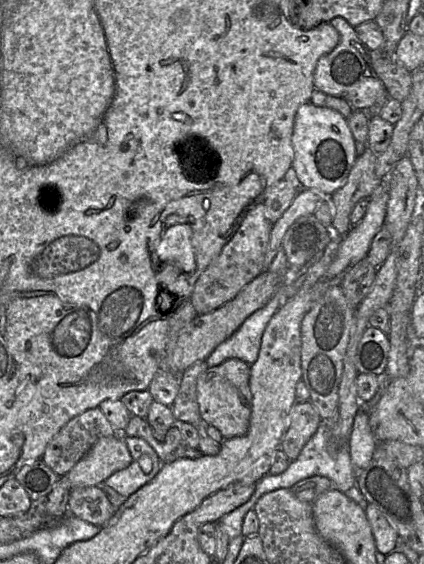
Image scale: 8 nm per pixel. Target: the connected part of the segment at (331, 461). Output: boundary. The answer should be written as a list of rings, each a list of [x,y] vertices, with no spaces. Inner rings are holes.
[[[322,420],[315,434],[310,438],[310,440],[305,444],[305,446],[301,450],[298,458],[291,461],[288,468],[281,474],[278,474],[278,475],[267,474],[263,478],[261,478],[258,482],[256,482],[255,491],[253,492],[251,498],[246,503],[242,504],[237,508],[239,509],[243,507],[245,504],[249,503],[249,501],[252,499],[254,495],[260,495],[259,496],[260,498],[264,494],[280,488],[290,489],[298,481],[311,476],[327,477],[332,481],[334,488],[344,493],[356,485],[357,472],[358,472],[357,469],[351,463],[348,442],[340,443],[338,446],[334,444],[329,436],[328,425],[326,425],[325,421]]]

